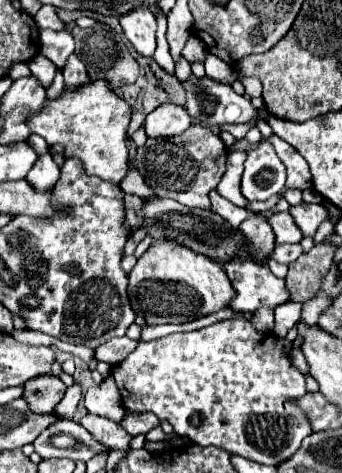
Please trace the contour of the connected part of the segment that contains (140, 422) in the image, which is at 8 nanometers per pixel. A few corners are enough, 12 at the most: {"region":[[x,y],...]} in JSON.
{"region":[[155,414],[127,416],[121,426],[131,434],[147,434],[161,426]]}

